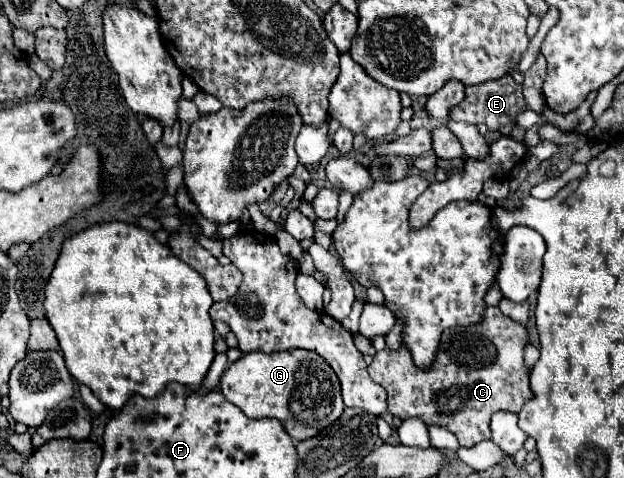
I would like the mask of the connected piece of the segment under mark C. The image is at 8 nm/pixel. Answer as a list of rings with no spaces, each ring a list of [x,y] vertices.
[[[487,307],[485,319],[479,325],[473,327],[455,327],[447,329],[441,337],[441,345],[437,351],[437,359],[431,371],[421,371],[413,365],[411,353],[407,347],[401,347],[399,351],[383,349],[375,355],[373,363],[367,367],[371,379],[387,389],[389,393],[389,411],[401,419],[407,417],[419,417],[427,425],[439,425],[449,429],[463,447],[473,447],[485,439],[491,439],[489,419],[495,411],[513,411],[519,413],[527,399],[531,399],[533,391],[529,385],[531,369],[523,361],[523,349],[529,343],[527,327],[509,319],[501,313],[499,307]]]

